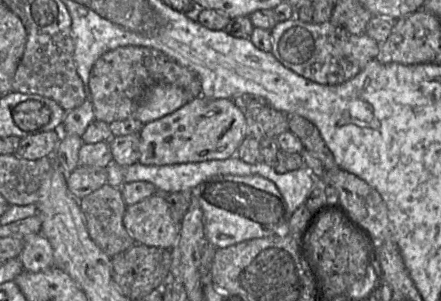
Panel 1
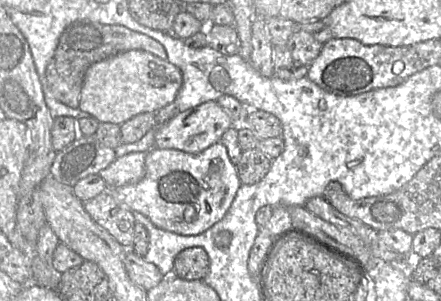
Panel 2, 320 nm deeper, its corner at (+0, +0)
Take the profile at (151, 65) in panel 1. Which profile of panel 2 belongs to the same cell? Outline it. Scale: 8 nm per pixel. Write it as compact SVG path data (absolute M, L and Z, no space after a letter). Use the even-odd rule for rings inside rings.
M86 19L74 21L62 32L54 56L46 67L47 86L55 99L76 109L79 107L87 69L96 62L130 50L144 50L163 60L167 59L164 47L145 34L132 31L122 25L105 25Z

